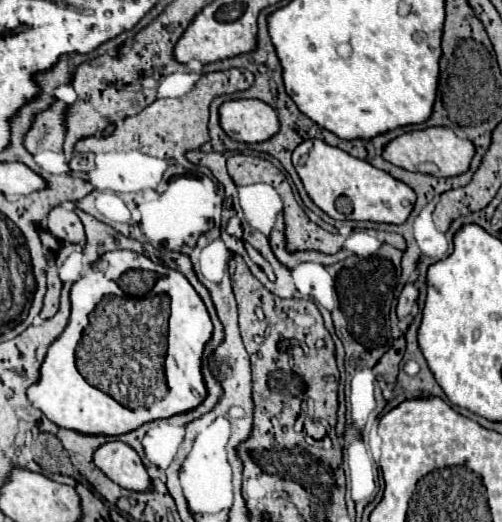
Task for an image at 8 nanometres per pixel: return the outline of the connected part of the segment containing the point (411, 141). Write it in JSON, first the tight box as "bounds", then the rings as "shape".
{"bounds":[383,126,475,176],"shape":[[[433,126],[433,128],[425,128],[425,130],[405,132],[405,134],[393,138],[383,150],[383,158],[387,162],[391,162],[403,170],[435,174],[435,176],[463,174],[469,168],[473,154],[475,154],[475,148],[471,146],[471,142],[457,138],[455,132],[445,126]]]}

